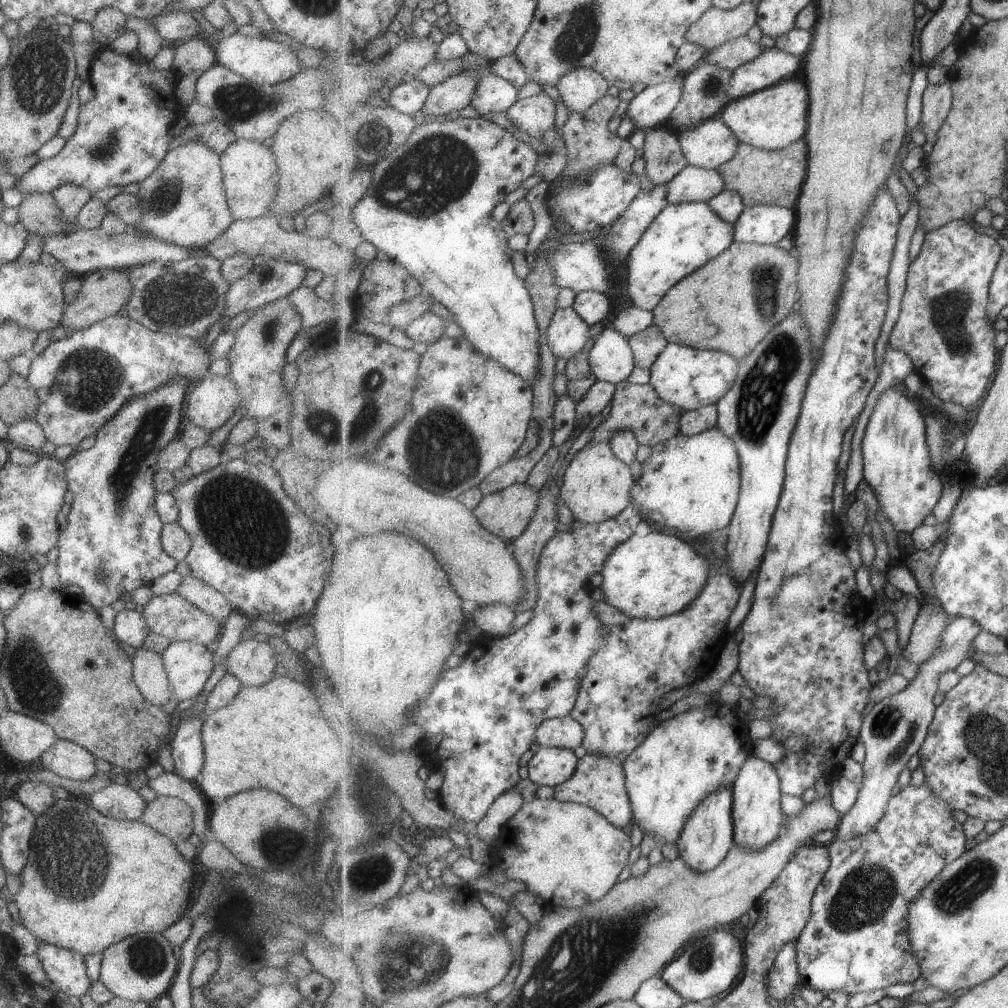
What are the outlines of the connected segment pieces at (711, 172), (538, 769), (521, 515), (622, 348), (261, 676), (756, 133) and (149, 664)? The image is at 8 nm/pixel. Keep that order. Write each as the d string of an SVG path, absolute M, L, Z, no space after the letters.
M688 165L669 183L668 198L671 204L709 202L727 188L727 180L719 169Z
M560 747L536 748L528 766L530 778L540 787L558 788L567 783L579 770L578 754Z
M516 483L486 495L474 510L480 522L505 541L519 539L535 520L543 500L542 492L531 484Z
M616 328L606 330L596 338L591 349L590 362L594 374L600 381L618 384L628 381L638 368L636 353L631 345L631 337Z
M254 639L239 641L229 652L227 670L244 687L257 687L266 684L277 676L276 654L268 641Z
M783 80L770 88L732 100L718 118L736 132L741 142L771 151L785 149L808 134L810 91L802 80Z
M148 647L137 648L133 656L133 679L146 700L152 704L171 705L173 692L162 655Z

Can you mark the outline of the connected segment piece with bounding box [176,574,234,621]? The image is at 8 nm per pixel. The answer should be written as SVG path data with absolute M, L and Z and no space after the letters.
M193 574L181 578L176 592L202 612L222 621L234 611L228 599L221 592Z

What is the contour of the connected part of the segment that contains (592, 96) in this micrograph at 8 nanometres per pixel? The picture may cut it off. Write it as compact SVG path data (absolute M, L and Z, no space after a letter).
M588 67L577 68L566 75L558 86L568 109L579 113L594 107L610 88L611 82L603 74Z

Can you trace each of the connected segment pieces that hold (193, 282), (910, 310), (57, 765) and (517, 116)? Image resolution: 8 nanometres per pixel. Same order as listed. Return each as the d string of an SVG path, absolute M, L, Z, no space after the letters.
M199 254L183 261L144 263L129 269L132 292L126 308L129 317L142 326L165 335L199 338L220 318L230 283L223 279L222 263Z
M960 219L927 233L920 254L910 267L903 311L891 334L890 345L911 357L915 371L944 403L967 407L980 402L990 392L998 375L1002 353L996 346L996 336L1000 330L988 318L988 306L996 269L1004 253L1000 240L978 232L970 220Z
M58 739L54 746L41 754L44 768L66 778L87 780L96 773L95 756L78 743Z
M543 91L533 97L520 99L507 112L507 116L513 125L534 140L542 140L558 122L558 106L556 100Z

